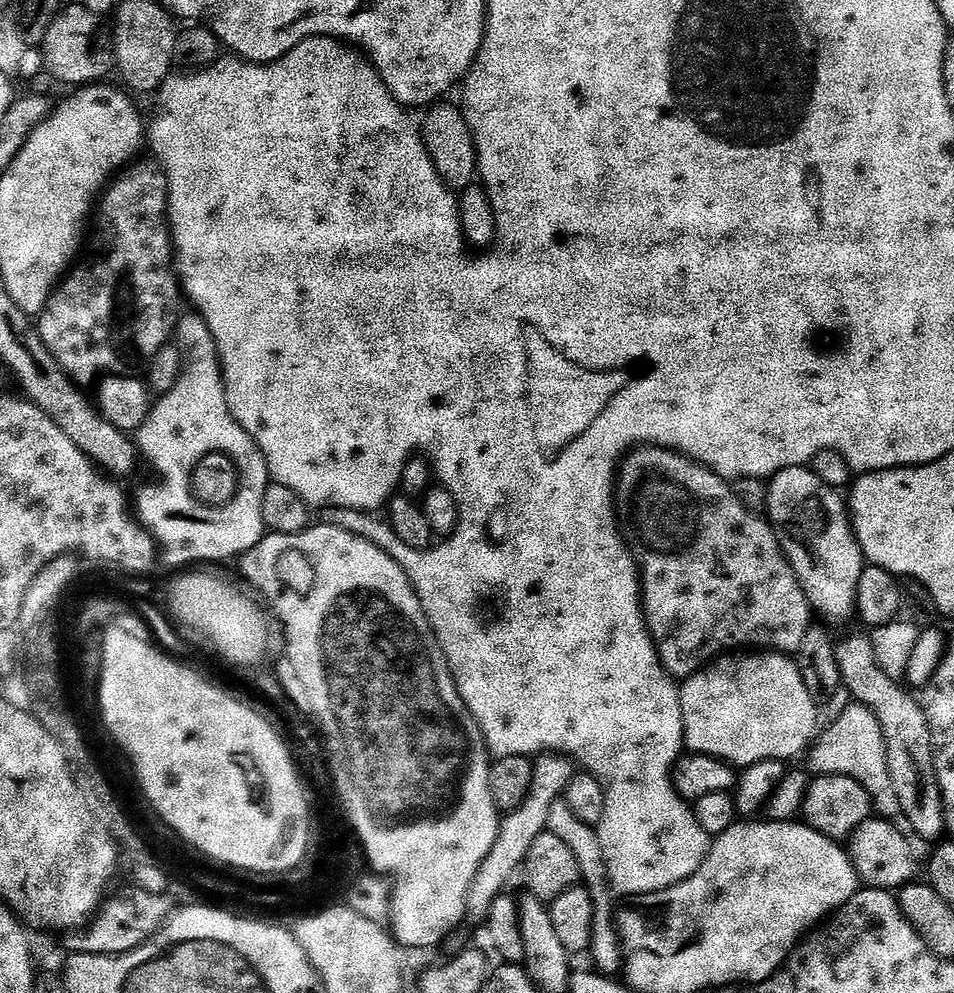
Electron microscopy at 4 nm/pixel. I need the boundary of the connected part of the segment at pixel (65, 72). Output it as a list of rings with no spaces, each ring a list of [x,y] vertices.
[[[79,2],[61,7],[60,12],[50,22],[50,30],[46,30],[46,38],[42,45],[43,71],[49,72],[53,81],[60,84],[76,84],[72,86],[96,86],[108,75],[113,75],[116,63],[114,32],[103,15],[91,12]]]

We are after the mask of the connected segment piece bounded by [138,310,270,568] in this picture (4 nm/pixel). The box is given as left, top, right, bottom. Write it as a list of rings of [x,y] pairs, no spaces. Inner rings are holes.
[[[188,310],[188,313],[181,315],[176,321],[176,326],[174,329],[174,342],[180,348],[180,353],[184,359],[184,365],[182,366],[182,374],[178,378],[178,382],[174,382],[174,390],[163,393],[153,403],[150,414],[146,418],[146,422],[140,427],[138,433],[138,439],[140,439],[140,444],[138,440],[138,452],[144,455],[144,460],[149,464],[150,467],[156,471],[156,476],[160,480],[156,480],[153,484],[148,484],[140,492],[140,516],[138,514],[139,523],[144,526],[151,533],[153,541],[164,551],[164,560],[169,564],[170,567],[176,568],[179,564],[192,564],[188,566],[196,566],[199,560],[228,560],[231,556],[236,556],[235,558],[243,557],[244,553],[248,552],[254,546],[258,546],[258,542],[263,540],[266,535],[266,529],[264,523],[262,522],[262,497],[265,496],[266,490],[270,483],[270,477],[268,475],[268,467],[266,466],[266,458],[262,454],[262,450],[254,442],[254,438],[250,434],[246,434],[246,430],[242,430],[242,426],[234,418],[234,414],[230,414],[230,406],[226,402],[226,390],[224,389],[224,371],[220,365],[220,355],[218,354],[218,346],[214,342],[214,334],[210,334],[210,326],[206,324],[204,319],[200,317],[200,313],[195,310]],[[211,452],[221,452],[226,454],[231,458],[236,464],[236,469],[240,472],[240,485],[236,491],[236,497],[229,503],[223,504],[221,508],[215,509],[214,514],[204,514],[208,516],[176,516],[176,483],[179,480],[184,480],[184,482],[191,481],[192,471],[196,468],[196,463],[204,457],[206,454]]]

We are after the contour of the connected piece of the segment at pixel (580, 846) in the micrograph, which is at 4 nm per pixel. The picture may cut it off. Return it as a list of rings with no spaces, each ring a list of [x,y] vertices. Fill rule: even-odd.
[[[559,799],[550,808],[547,831],[563,841],[568,849],[574,853],[576,862],[578,862],[581,883],[590,894],[590,900],[593,903],[593,925],[588,954],[589,957],[592,956],[593,967],[601,975],[617,975],[616,972],[623,969],[623,944],[620,941],[619,928],[616,925],[616,905],[614,906],[612,898],[614,894],[608,881],[608,867],[602,858],[601,843],[598,842],[595,829],[591,825],[579,822],[563,799]]]

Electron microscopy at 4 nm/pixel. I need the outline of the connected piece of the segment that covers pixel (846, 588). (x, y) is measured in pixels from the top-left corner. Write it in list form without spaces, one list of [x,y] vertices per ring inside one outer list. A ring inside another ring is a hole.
[[[811,467],[783,468],[771,477],[768,484],[766,516],[776,531],[778,542],[813,609],[819,615],[821,612],[832,620],[842,620],[850,614],[853,615],[856,612],[858,578],[862,578],[866,561],[860,543],[856,541],[856,535],[852,532],[845,497],[837,489],[831,488],[816,477]]]

